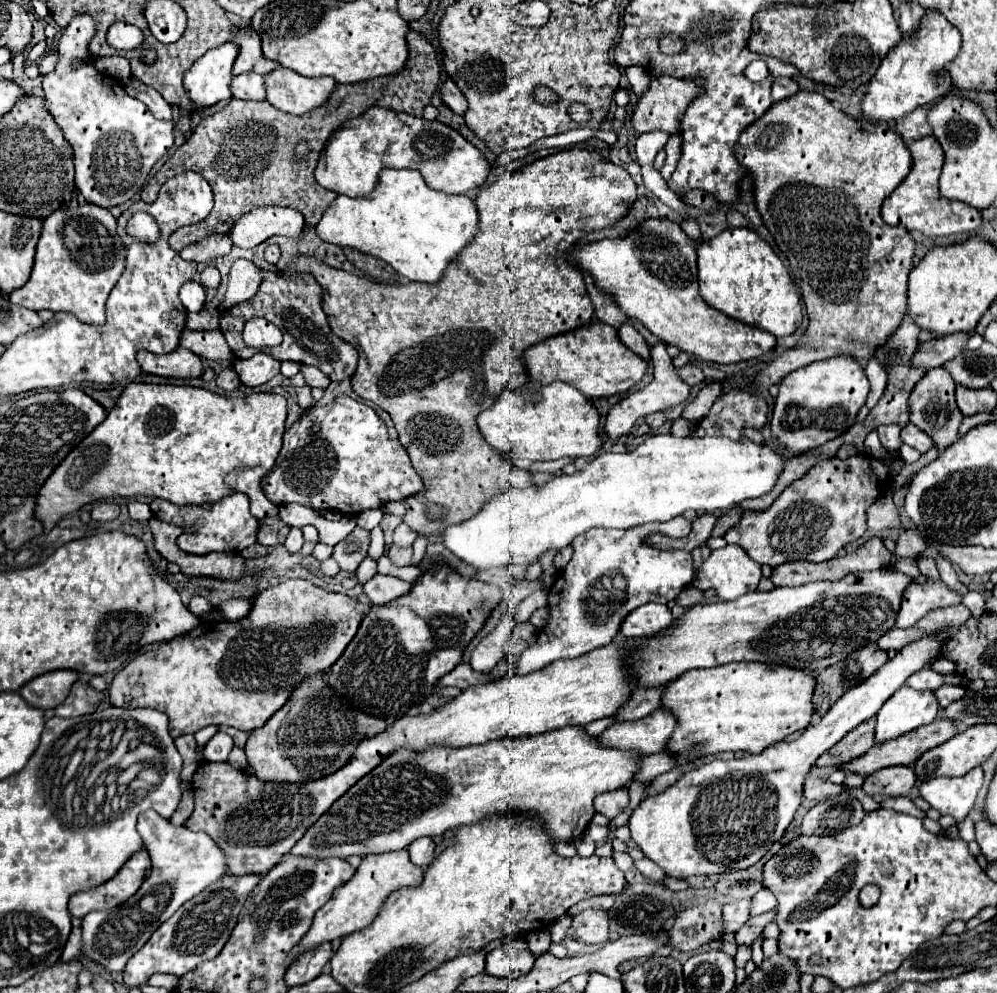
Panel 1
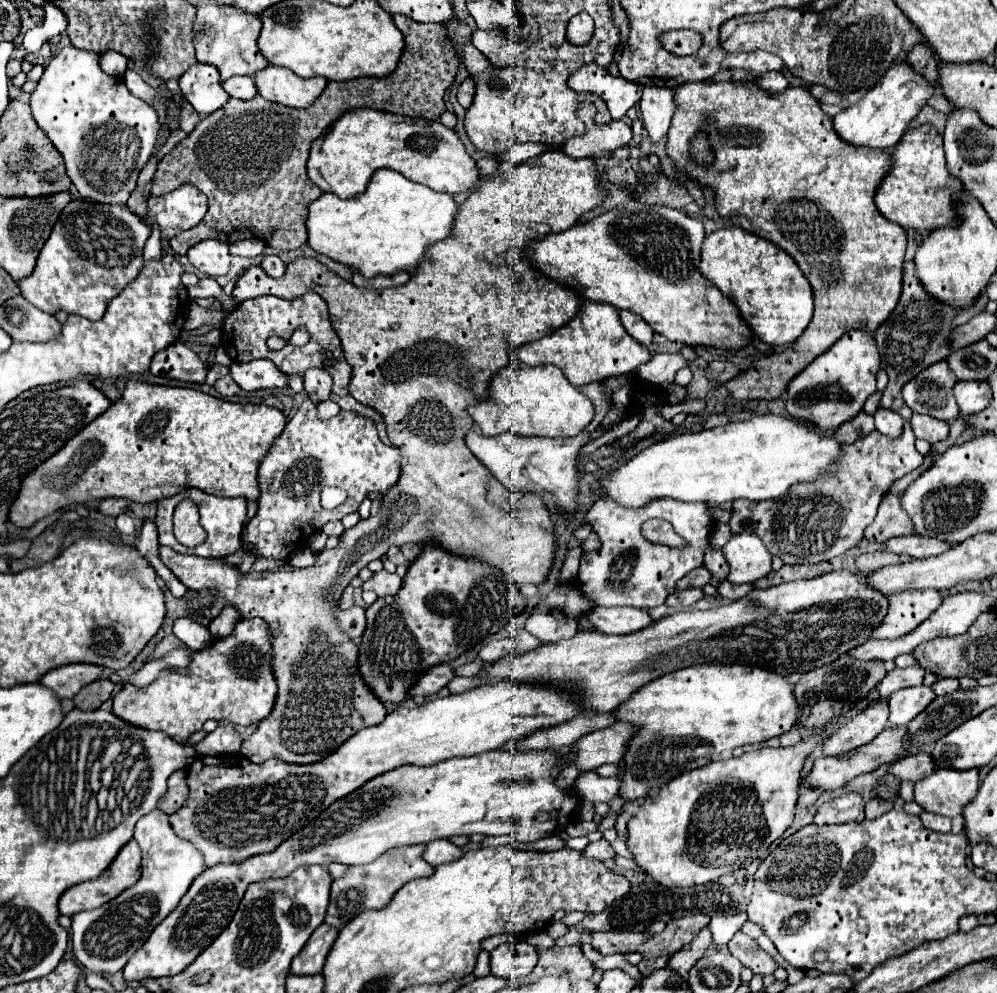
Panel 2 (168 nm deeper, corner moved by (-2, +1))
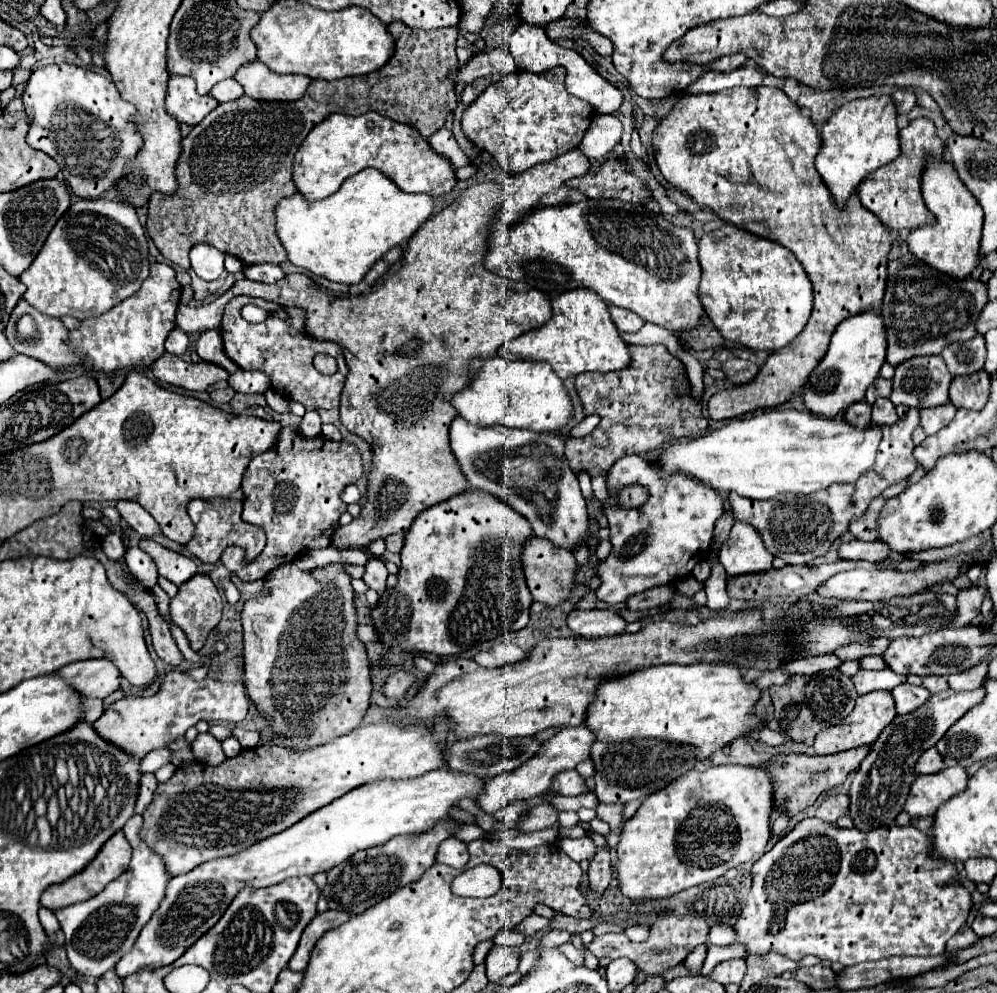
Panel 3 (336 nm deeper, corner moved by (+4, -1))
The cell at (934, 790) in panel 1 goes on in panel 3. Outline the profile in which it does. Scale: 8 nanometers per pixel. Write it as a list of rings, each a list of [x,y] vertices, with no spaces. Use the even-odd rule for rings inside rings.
[[[962,766],[944,768],[930,776],[918,776],[910,788],[904,810],[910,816],[934,816],[952,796],[966,790],[968,774]]]

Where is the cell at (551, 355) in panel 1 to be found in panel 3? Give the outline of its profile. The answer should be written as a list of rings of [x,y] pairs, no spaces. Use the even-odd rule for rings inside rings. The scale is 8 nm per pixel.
[[[580,288],[552,298],[552,318],[542,328],[530,330],[516,340],[506,342],[498,354],[506,360],[542,360],[566,380],[584,372],[612,372],[630,364],[628,344],[620,338],[618,328],[610,318],[608,304],[594,292]]]

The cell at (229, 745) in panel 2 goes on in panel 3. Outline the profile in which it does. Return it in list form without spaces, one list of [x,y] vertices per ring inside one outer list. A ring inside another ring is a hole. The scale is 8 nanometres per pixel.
[[[234,734],[222,740],[222,748],[224,748],[224,754],[226,754],[228,758],[238,756],[238,752],[242,752],[242,746],[240,746],[240,742],[238,742],[238,738],[236,738]]]

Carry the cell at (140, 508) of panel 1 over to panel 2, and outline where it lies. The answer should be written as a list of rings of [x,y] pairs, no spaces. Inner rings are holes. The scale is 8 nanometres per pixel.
[[[128,514],[116,516],[116,528],[118,528],[118,532],[120,532],[120,534],[130,534],[130,536],[134,536],[134,534],[136,534],[134,520],[132,520]]]

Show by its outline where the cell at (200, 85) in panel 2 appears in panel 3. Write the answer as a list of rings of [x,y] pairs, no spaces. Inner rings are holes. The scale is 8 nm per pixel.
[[[170,76],[168,80],[168,94],[166,94],[166,110],[184,124],[198,124],[204,120],[206,114],[210,114],[218,102],[206,94],[200,96],[196,92],[194,80],[188,76]]]

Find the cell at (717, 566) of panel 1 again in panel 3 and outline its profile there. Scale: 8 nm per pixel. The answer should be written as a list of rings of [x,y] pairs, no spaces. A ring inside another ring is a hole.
[[[744,522],[732,526],[728,540],[718,550],[718,560],[730,578],[772,568],[772,556],[766,552],[760,534]]]

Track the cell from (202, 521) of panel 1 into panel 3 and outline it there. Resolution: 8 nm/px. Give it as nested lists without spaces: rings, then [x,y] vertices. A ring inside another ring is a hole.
[[[190,500],[188,502],[188,516],[194,522],[194,536],[190,542],[186,542],[186,550],[196,556],[198,560],[206,564],[214,564],[220,560],[222,552],[226,546],[242,546],[250,552],[250,556],[256,556],[262,552],[266,544],[264,530],[252,524],[246,524],[240,514],[242,514],[242,502],[240,500],[226,500],[224,504],[212,504],[206,500]]]

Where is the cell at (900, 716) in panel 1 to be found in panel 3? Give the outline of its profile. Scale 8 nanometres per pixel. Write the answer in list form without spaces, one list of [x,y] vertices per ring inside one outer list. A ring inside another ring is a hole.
[[[900,684],[898,688],[892,690],[894,702],[896,702],[896,714],[910,714],[914,712],[918,706],[922,706],[928,698],[930,692],[924,686],[910,686],[910,684]]]

